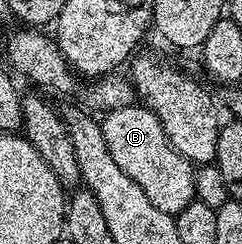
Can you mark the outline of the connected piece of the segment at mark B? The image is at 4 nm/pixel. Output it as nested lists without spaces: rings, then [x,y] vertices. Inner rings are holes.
[[[132,105],[116,111],[108,111],[102,116],[101,126],[105,145],[109,145],[109,153],[113,153],[113,161],[124,173],[129,173],[141,189],[145,189],[145,197],[161,209],[161,213],[176,215],[185,205],[195,198],[195,167],[165,137],[165,129],[161,129],[161,121],[146,106]]]

